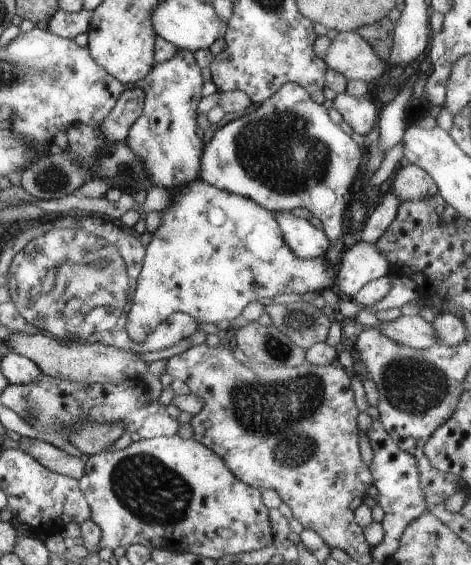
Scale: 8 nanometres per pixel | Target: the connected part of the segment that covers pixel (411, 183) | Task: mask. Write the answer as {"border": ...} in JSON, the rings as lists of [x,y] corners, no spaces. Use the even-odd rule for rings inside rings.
{"border":[[[407,164],[407,166],[401,168],[395,174],[393,183],[389,188],[397,194],[401,204],[425,200],[425,198],[431,198],[431,196],[438,194],[438,188],[431,176],[415,164]]]}

